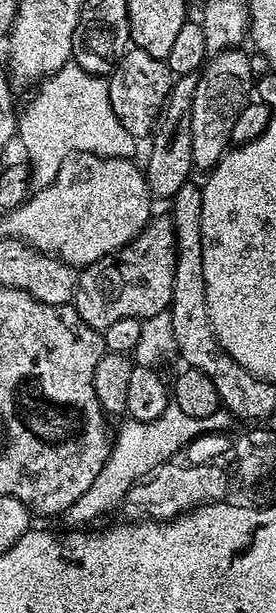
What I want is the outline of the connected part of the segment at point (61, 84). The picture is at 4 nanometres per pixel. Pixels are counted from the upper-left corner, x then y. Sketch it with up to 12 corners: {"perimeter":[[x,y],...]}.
{"perimeter":[[103,76],[41,80],[18,135],[35,188],[71,153],[126,158]]}

